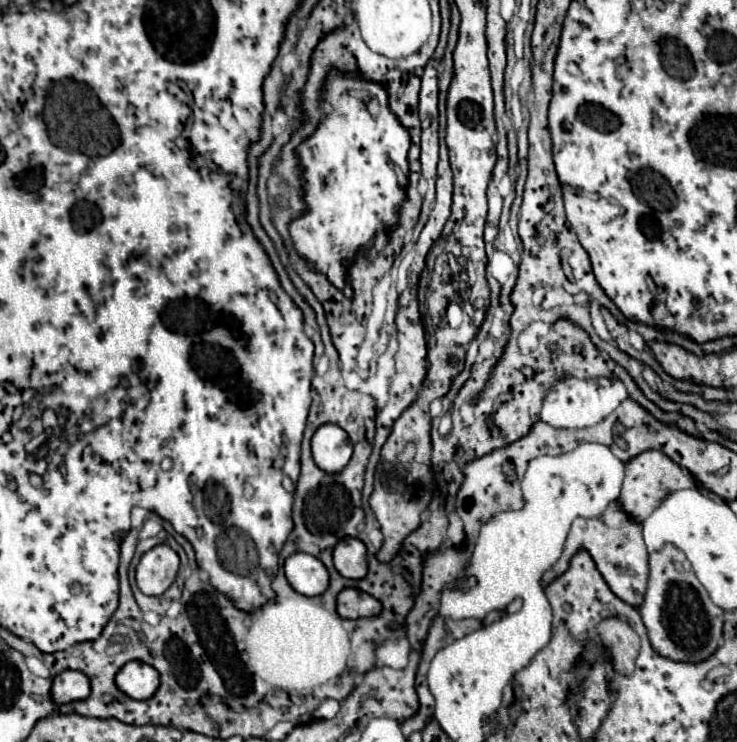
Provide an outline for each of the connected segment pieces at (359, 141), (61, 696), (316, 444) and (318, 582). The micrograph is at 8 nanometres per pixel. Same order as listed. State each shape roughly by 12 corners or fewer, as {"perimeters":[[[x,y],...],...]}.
{"perimeters":[[[353,73],[301,143],[299,255],[345,265],[393,229],[409,133]],[[63,671],[53,679],[57,705],[81,701],[91,693],[81,671]],[[333,423],[313,435],[313,459],[339,473],[351,459],[349,435]],[[317,557],[285,559],[289,585],[307,597],[321,595],[329,573]]]}

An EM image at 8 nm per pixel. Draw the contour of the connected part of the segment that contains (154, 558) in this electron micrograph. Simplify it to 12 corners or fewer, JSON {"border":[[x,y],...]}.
{"border":[[157,545],[137,565],[145,595],[165,593],[177,577],[179,555]]}

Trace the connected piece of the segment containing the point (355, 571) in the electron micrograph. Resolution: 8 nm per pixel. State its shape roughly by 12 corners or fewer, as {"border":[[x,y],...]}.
{"border":[[355,537],[333,547],[335,569],[349,579],[367,575],[367,551]]}

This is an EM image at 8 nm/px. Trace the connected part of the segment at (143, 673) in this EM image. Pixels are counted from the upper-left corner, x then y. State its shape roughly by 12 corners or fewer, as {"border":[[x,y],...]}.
{"border":[[129,661],[115,677],[131,699],[149,699],[159,673],[141,661]]}

